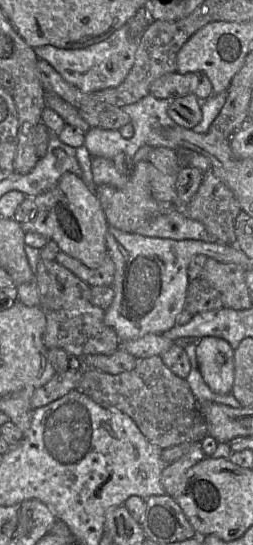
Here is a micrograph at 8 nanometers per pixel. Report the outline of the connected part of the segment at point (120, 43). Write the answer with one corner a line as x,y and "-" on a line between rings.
127,23
106,40
82,49
61,49
46,45
33,48
39,59
47,61
62,78
83,92
94,92
120,85
135,61
139,37
132,37

